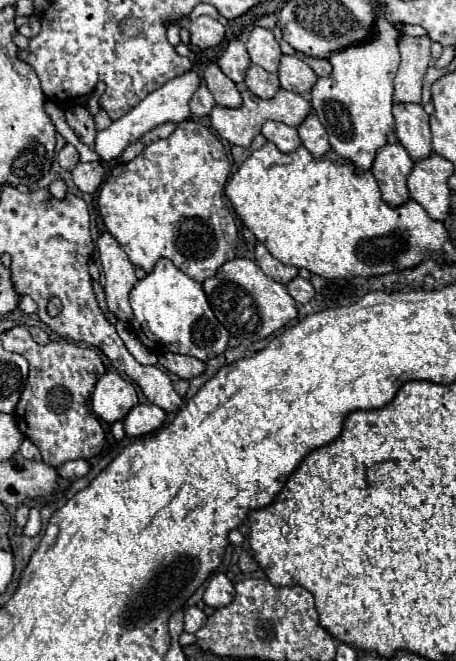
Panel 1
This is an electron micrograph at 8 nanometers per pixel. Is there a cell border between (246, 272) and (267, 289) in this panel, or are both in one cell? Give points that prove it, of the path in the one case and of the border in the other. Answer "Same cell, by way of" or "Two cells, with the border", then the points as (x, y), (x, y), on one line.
Same cell, by way of (257, 280)

